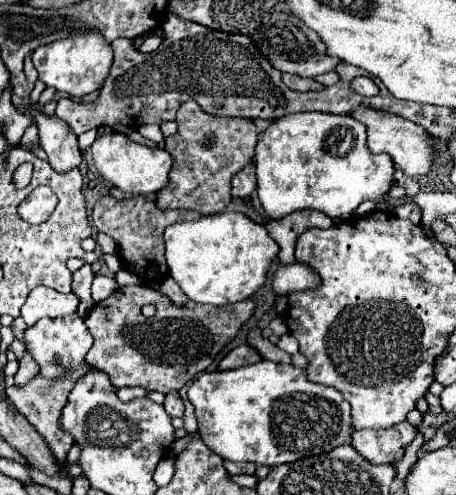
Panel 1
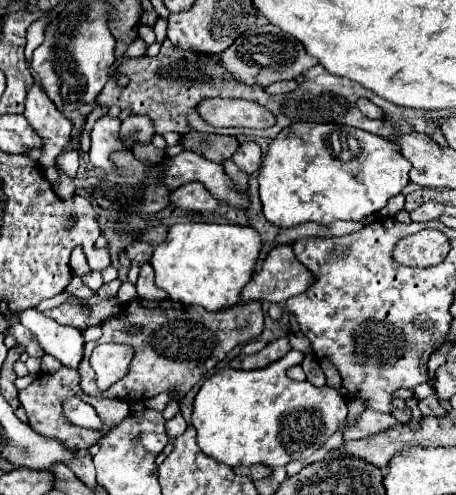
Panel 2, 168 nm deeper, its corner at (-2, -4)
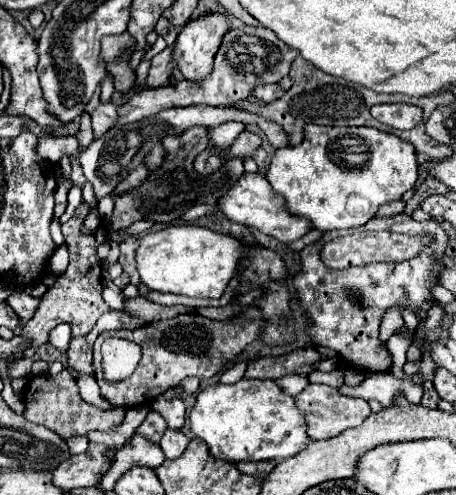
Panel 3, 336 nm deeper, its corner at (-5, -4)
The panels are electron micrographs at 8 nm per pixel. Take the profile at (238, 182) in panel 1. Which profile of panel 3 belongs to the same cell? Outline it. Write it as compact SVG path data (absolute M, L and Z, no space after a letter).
M242 132L232 144L230 152L234 158L250 158L262 146L262 138L252 132Z

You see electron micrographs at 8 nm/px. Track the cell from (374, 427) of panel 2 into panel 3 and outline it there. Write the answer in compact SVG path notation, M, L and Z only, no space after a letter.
M308 384L298 396L296 396L300 410L308 412L308 432L314 440L328 440L334 438L338 434L342 434L348 428L356 428L360 426L370 414L372 408L368 406L366 400L362 398L352 398L352 396L344 396L338 392L338 388L332 386L324 386L324 384Z

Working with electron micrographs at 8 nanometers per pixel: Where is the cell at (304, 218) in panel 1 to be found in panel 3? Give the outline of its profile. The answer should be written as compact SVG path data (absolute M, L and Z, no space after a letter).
M226 122L216 128L208 130L208 140L212 146L218 146L220 150L228 150L230 144L236 140L236 136L244 130L245 125L242 122Z

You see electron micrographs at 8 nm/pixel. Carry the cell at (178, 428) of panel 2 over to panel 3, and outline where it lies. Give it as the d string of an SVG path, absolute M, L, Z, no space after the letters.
M168 428L168 430L164 432L162 442L160 442L160 448L164 450L166 458L176 458L176 456L180 456L180 454L186 450L186 446L188 446L186 434L184 434L182 430L172 430L172 428Z

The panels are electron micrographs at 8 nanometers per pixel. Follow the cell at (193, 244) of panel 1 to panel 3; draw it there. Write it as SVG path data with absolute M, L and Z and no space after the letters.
M176 224L144 236L136 250L140 280L156 292L182 294L190 298L220 298L236 274L242 254L242 242L226 232L204 226Z

